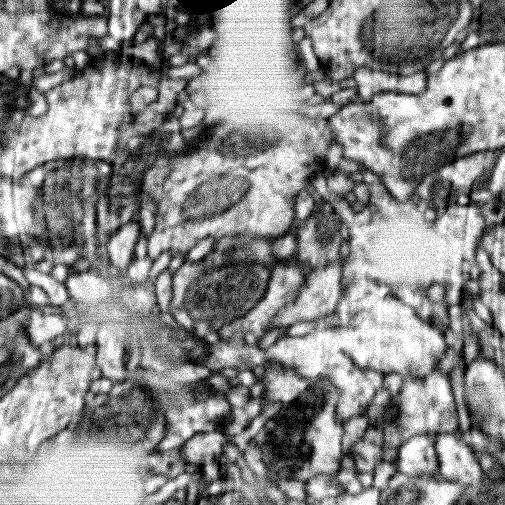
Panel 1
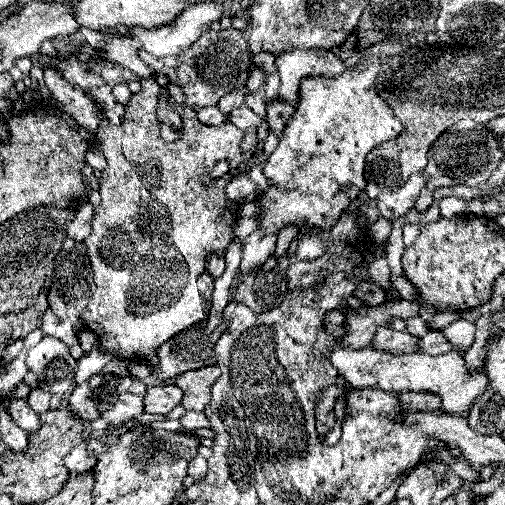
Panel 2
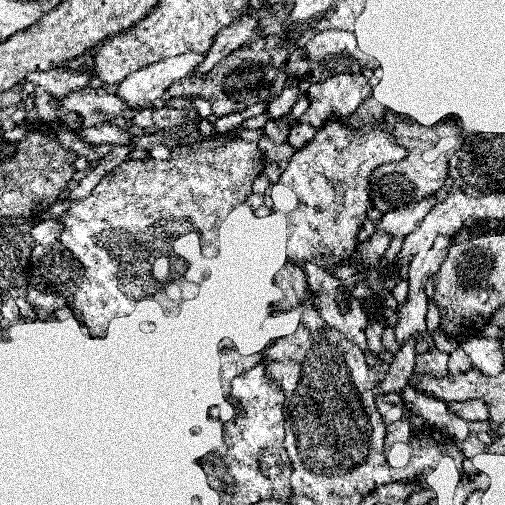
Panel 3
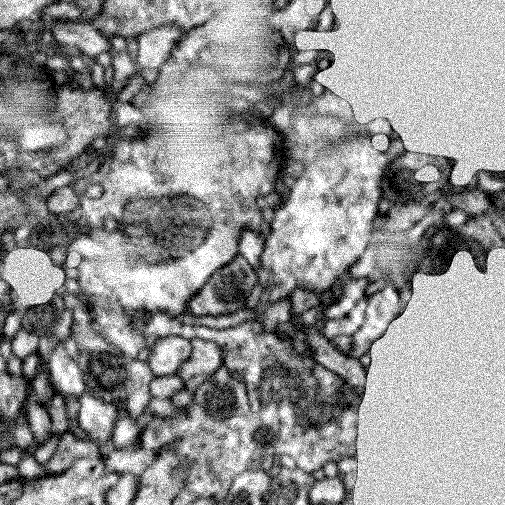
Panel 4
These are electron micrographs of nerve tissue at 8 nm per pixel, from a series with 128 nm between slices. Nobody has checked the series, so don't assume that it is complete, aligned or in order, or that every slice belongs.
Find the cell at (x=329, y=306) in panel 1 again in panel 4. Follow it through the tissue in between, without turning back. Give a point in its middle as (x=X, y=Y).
(x=231, y=431)

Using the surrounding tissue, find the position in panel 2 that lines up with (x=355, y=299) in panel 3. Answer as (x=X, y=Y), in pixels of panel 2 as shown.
(x=285, y=290)

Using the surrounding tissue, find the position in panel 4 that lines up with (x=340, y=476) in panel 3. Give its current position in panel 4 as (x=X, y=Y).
(x=322, y=433)

